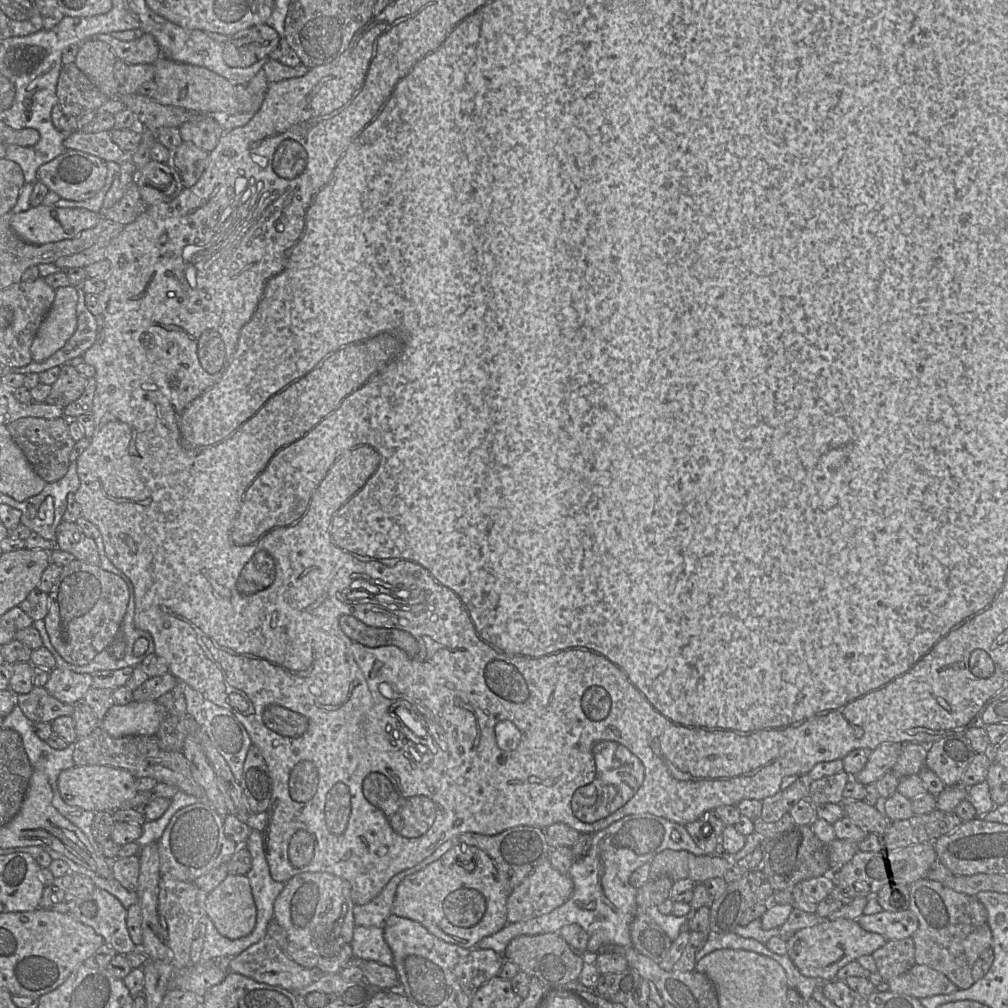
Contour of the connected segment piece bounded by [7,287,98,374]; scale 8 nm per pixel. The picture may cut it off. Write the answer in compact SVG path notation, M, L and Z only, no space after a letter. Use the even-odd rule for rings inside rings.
M82 287L78 289L77 327L66 344L43 362L34 362L23 367L7 367L7 372L30 374L41 373L53 367L61 367L71 359L83 356L93 345L98 335L97 317L85 304L85 293Z

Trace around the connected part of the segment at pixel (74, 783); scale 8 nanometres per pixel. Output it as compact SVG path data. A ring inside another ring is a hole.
M106 765L74 766L60 772L58 789L61 798L71 806L79 806L85 810L115 811L137 793L136 778L126 769Z

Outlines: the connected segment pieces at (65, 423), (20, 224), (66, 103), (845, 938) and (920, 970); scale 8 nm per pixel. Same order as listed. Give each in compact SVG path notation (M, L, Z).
M23 417L6 425L33 470L47 483L60 480L68 471L70 455L76 443L69 432L69 421L66 417L55 419Z
M41 204L14 214L11 227L22 240L41 245L75 238L99 220L100 214L88 209Z
M74 63L63 65L56 94L65 116L81 116L109 100Z
M822 920L815 926L797 931L786 940L787 955L799 972L807 977L818 978L823 982L836 979L837 972L860 956L871 955L887 940L880 934L864 930L855 920Z
M915 964L907 972L890 979L889 990L914 998L950 994L958 988L943 973L926 965Z

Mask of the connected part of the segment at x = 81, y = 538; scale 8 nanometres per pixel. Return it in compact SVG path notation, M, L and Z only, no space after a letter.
M62 521L56 529L56 546L73 554L76 559L91 565L100 565L100 557L94 539L86 536L76 522Z

